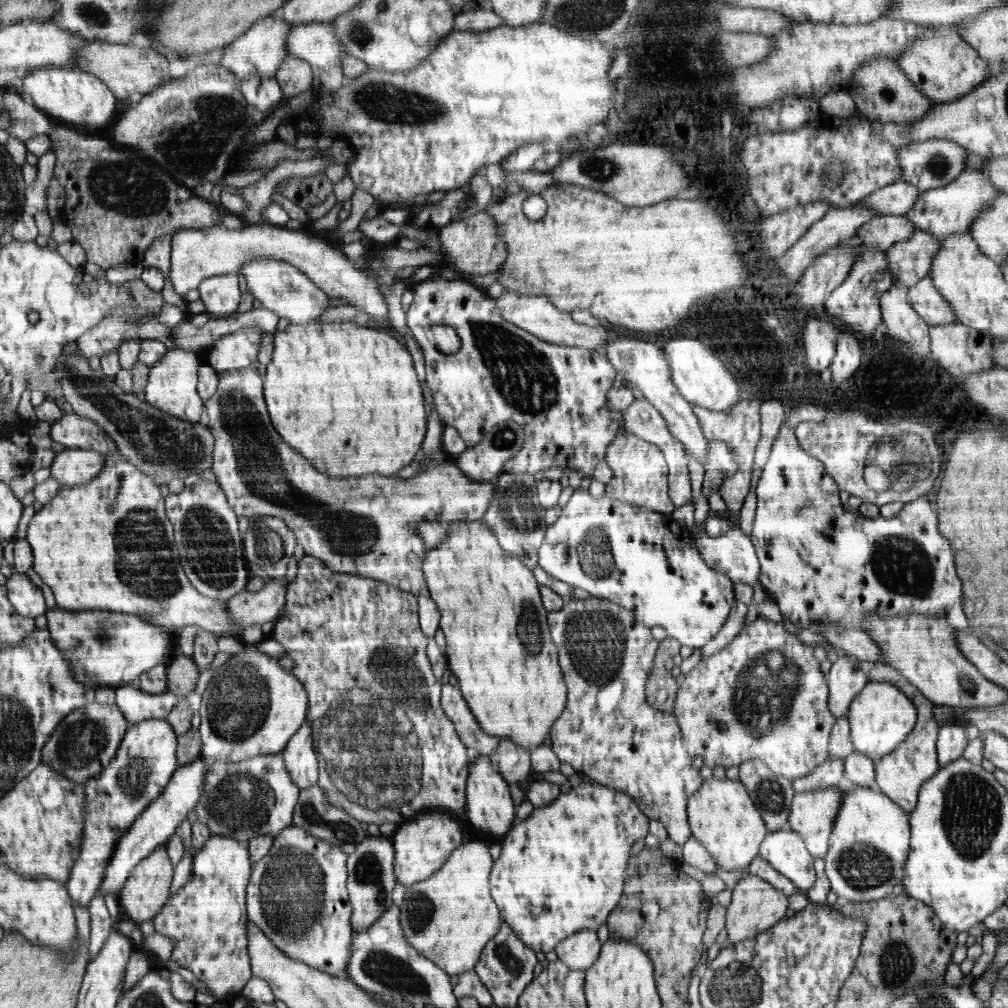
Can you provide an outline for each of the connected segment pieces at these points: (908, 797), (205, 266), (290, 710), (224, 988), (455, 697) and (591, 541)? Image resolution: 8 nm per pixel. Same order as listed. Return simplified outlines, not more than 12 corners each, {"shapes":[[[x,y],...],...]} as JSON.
{"shapes":[[[853,661],[916,706],[916,727],[875,762],[875,783],[911,813],[940,767],[934,704],[893,666]],[[221,226],[172,236],[186,296],[252,258],[296,266],[332,299],[391,326],[380,280],[319,236]],[[256,645],[216,668],[201,754],[281,753],[306,724],[296,675]],[[211,834],[152,919],[217,1001],[253,975],[246,842]],[[442,688],[442,710],[468,758],[489,757],[499,740],[480,729],[462,692]],[[576,489],[539,566],[700,649],[736,604],[691,532]]]}

